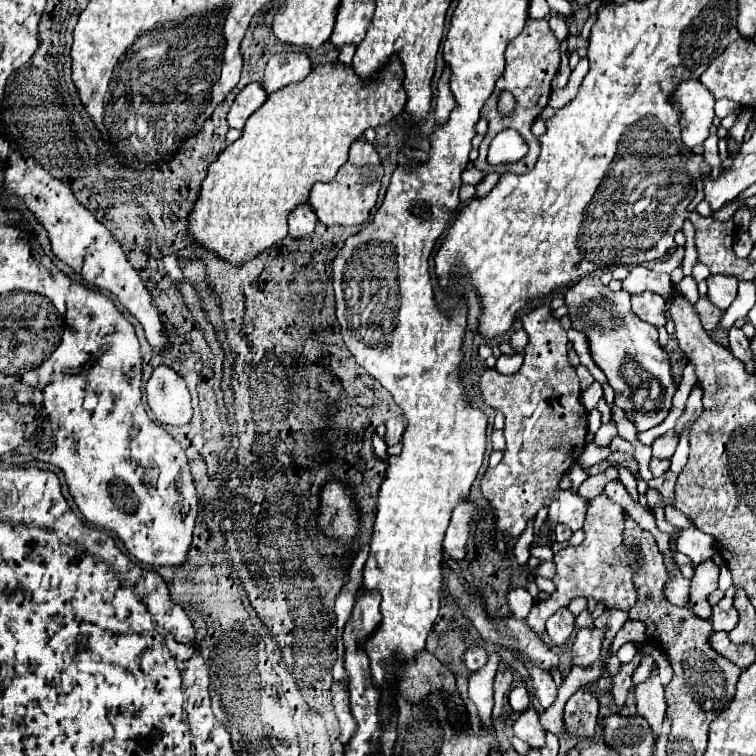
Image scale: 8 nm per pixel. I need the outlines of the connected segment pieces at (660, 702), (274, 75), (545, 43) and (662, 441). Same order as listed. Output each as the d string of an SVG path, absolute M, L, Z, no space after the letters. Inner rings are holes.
M652 670L646 682L636 686L636 704L638 704L638 716L646 718L654 734L658 736L664 720L664 712L666 712L666 700L664 700L664 688L660 686L660 678L656 670Z
M292 50L278 52L268 60L262 86L268 92L276 92L288 86L290 82L304 80L310 74L310 70L312 70L312 60L304 50L302 52L292 52Z
M528 18L526 22L526 28L520 36L516 38L508 45L505 52L505 70L504 76L500 78L500 88L496 88L492 92L492 96L488 98L486 106L482 108L482 116L488 118L490 122L490 128L488 128L488 134L480 146L480 156L476 160L476 168L484 170L484 172L528 172L534 168L536 160L538 160L538 152L540 152L540 144L538 144L538 138L530 132L530 126L532 122L538 118L538 114L546 108L548 104L548 98L550 98L550 92L552 92L552 78L554 74L558 72L558 66L560 66L560 42L556 40L556 36L552 34L550 26L546 20L534 20L534 18ZM500 92L512 92L514 100L516 100L516 108L514 108L514 116L500 116L500 112L496 110L496 100L500 98ZM508 128L514 128L516 132L520 132L520 136L524 138L524 142L528 144L528 154L524 158L520 158L518 162L514 164L500 164L500 166L490 166L488 160L486 160L486 152L488 152L488 144L490 140L502 132L502 130L508 130Z
M674 430L666 432L664 436L658 436L652 444L652 456L654 458L672 458L674 450L678 446L678 436Z

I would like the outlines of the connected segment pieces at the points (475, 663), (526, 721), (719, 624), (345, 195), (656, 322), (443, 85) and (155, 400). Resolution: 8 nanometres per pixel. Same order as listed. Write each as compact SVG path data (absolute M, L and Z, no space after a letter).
M472 644L472 646L466 648L466 652L464 652L462 658L464 658L466 668L468 668L470 672L476 672L476 670L480 670L480 668L488 662L488 652L486 652L484 646Z
M528 708L524 710L518 720L514 722L514 734L528 742L530 746L534 748L542 748L544 746L544 736L546 736L546 730L542 728L540 724L540 712L536 708Z
M720 606L712 608L712 626L714 626L716 632L718 630L730 632L736 624L738 624L738 612L736 612L734 606L730 610L722 610Z
M362 138L356 140L350 146L348 162L338 170L334 180L330 180L326 184L314 184L310 190L310 204L312 204L318 220L326 226L364 224L370 216L370 210L376 206L382 176L384 176L384 168L380 164L380 158L378 158L376 150L372 148L372 144Z
M642 292L632 296L632 312L648 324L662 328L666 324L666 300L654 292Z
M444 70L442 78L438 80L438 106L436 106L436 124L442 124L448 120L450 110L456 106L452 92L448 88L448 70Z
M158 366L146 384L146 394L148 406L160 424L184 426L192 420L190 392L184 378L172 368Z

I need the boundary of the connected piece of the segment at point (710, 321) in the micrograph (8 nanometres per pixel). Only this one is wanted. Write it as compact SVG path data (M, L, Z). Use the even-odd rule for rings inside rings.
M708 296L700 298L694 306L696 306L696 310L698 310L698 316L700 316L700 320L702 320L702 326L704 326L708 332L716 330L718 324L720 324L720 320L722 320L722 316L724 316L724 310L720 310L718 306L714 306L714 304L708 300Z

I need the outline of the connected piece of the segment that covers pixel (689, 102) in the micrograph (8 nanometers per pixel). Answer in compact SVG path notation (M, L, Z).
M686 80L678 86L674 100L682 108L682 142L688 148L702 144L714 118L714 96L700 80Z

